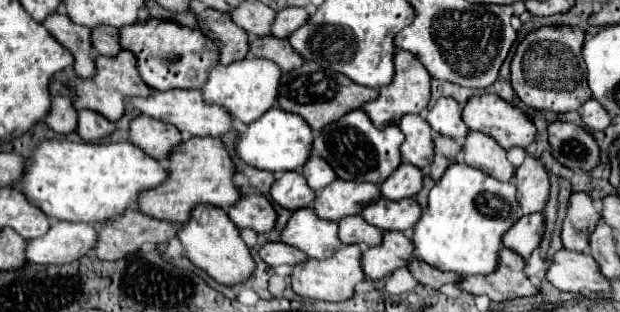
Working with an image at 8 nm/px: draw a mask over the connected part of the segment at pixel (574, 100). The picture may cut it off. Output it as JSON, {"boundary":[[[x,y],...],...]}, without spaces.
{"boundary":[[[549,26],[529,32],[517,46],[511,62],[511,84],[523,104],[535,110],[571,112],[591,98],[587,84],[587,68],[581,56],[583,40],[587,32],[583,28]]]}

